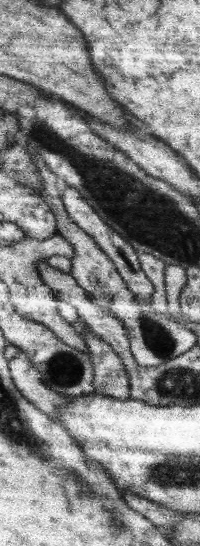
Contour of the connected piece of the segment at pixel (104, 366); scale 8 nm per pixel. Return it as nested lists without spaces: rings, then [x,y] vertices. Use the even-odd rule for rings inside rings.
[[[89,327],[84,329],[82,338],[94,369],[93,393],[124,400],[129,398],[129,376],[120,356]]]

